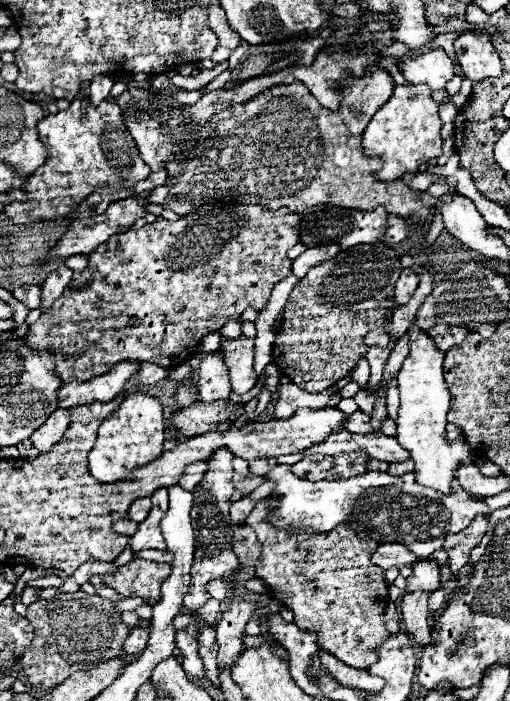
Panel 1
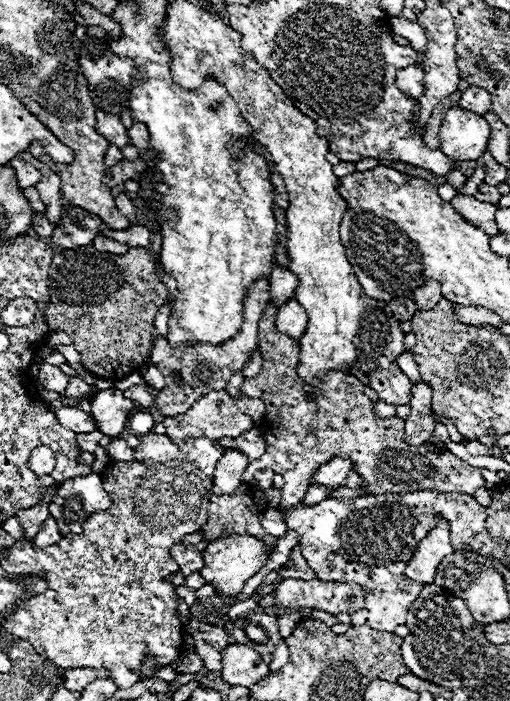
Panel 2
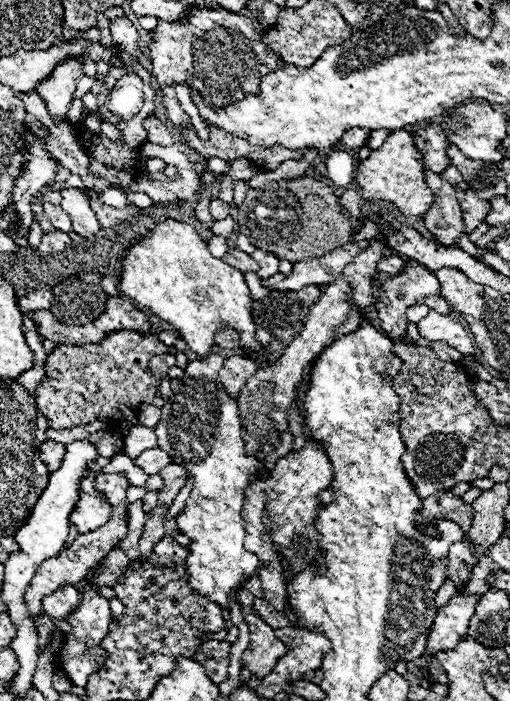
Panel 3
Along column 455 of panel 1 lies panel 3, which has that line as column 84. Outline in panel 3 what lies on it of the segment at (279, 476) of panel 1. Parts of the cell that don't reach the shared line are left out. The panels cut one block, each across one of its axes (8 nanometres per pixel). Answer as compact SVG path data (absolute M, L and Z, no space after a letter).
M90 474L82 482L82 494L70 514L70 524L74 524L80 534L92 532L110 520L112 508L104 498L104 494L94 490L94 480L96 480L96 474Z

